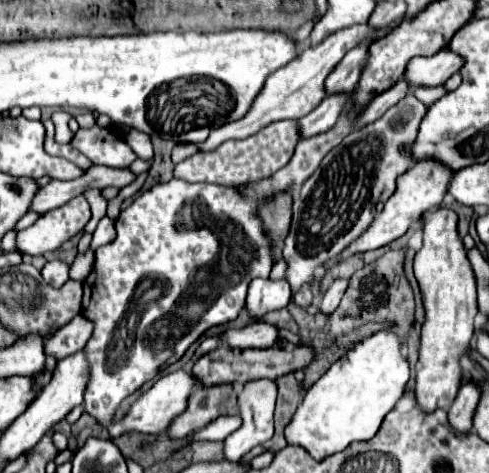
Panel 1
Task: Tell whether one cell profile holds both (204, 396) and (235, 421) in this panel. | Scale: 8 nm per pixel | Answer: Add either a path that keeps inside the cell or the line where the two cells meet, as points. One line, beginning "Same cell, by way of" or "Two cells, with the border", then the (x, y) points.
Two cells, with the border (189, 438), (193, 432), (199, 431), (208, 423), (214, 421), (214, 419), (224, 415), (235, 415), (237, 412)

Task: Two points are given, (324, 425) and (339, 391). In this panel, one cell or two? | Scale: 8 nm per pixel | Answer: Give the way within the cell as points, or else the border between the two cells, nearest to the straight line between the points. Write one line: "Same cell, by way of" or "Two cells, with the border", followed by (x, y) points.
Same cell, by way of (321, 408)

